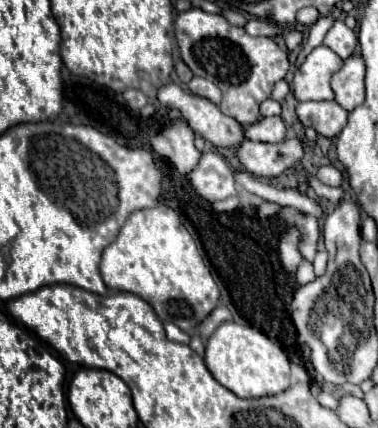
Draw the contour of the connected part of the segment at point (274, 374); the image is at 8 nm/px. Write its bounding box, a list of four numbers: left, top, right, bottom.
[203,321,289,399]

